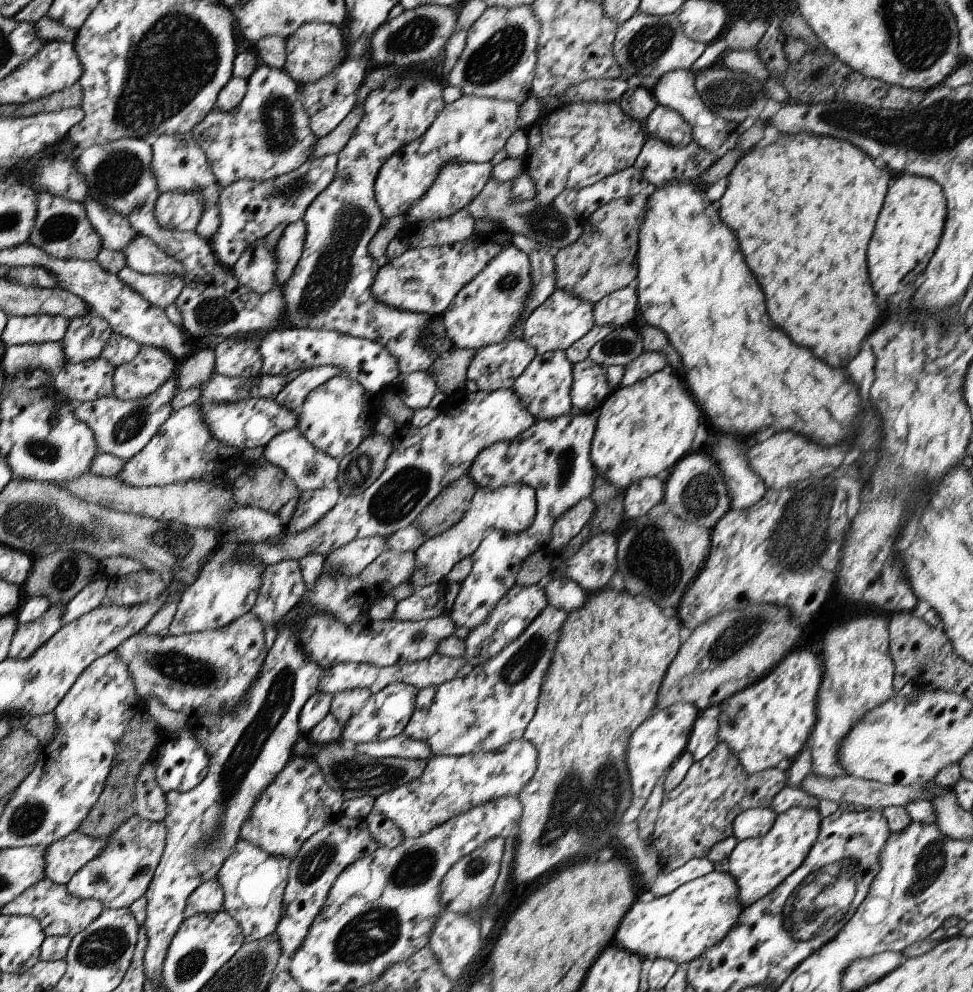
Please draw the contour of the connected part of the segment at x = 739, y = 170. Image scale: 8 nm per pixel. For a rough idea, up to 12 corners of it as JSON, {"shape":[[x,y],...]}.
{"shape":[[786,134],[720,220],[772,322],[830,366],[878,324],[866,248],[893,173]]}

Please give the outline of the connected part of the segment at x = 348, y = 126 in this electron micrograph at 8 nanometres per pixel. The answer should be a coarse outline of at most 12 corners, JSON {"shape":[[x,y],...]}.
{"shape":[[358,103],[330,134],[318,139],[310,159],[338,155],[364,113]]}

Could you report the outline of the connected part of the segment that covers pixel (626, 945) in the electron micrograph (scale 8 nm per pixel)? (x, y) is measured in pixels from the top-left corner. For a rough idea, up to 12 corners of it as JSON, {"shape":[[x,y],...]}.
{"shape":[[714,870],[624,915],[614,944],[688,964],[746,906]]}

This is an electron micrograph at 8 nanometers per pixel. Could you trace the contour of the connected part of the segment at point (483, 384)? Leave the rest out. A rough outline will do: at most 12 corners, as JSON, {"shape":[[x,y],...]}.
{"shape":[[523,338],[478,349],[467,380],[512,389],[537,352]]}

